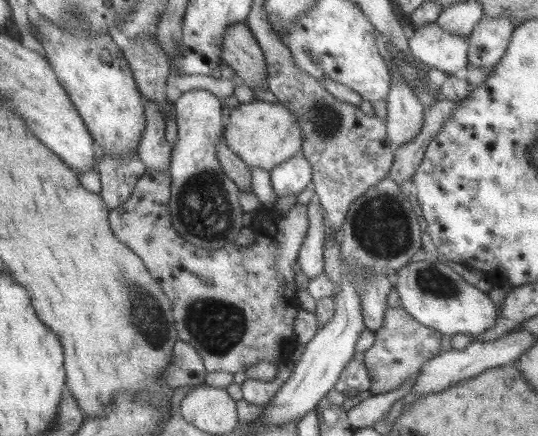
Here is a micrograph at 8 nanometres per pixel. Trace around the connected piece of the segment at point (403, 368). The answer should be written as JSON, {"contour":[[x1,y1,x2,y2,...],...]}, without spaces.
{"contour":[[387,306,382,328,375,332,373,346,363,352,363,360,371,380,372,394,382,394,398,389,406,379,418,376,421,368,440,353,442,333,414,320,402,306]]}

